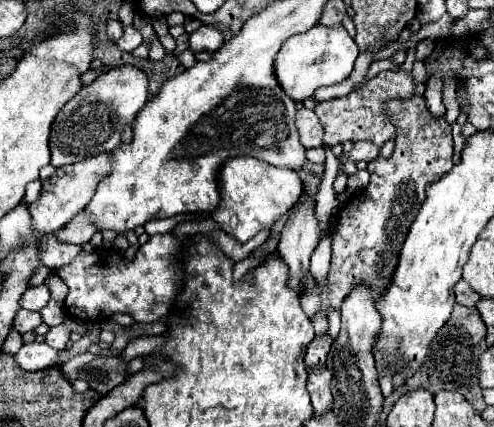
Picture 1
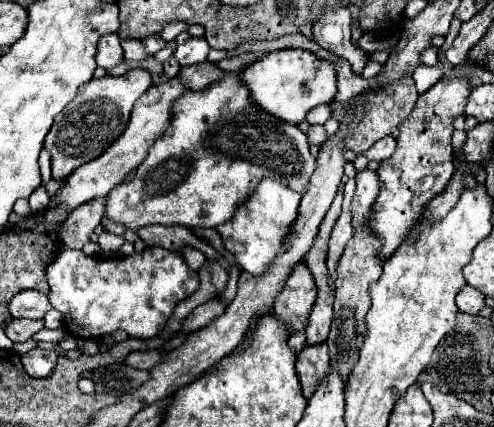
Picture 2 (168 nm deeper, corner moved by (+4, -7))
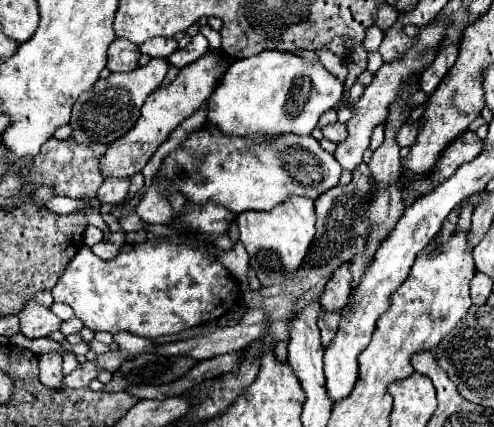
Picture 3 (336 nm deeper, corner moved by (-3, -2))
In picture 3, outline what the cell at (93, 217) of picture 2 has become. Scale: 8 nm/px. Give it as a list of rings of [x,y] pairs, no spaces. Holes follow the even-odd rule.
[[[104,178],[104,184],[98,188],[98,200],[102,204],[120,204],[128,194],[130,178]]]

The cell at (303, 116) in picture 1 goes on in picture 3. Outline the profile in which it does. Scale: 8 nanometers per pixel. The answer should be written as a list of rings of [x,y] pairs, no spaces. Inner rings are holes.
[[[334,122],[334,124],[326,126],[326,128],[322,128],[322,132],[324,132],[324,138],[326,138],[326,140],[330,140],[330,142],[334,142],[334,144],[344,142],[344,140],[346,140],[346,136],[348,136],[346,126],[344,126],[344,124],[340,124],[340,122]]]

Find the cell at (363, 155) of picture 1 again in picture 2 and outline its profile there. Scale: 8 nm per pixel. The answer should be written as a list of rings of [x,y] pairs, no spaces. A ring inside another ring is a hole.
[[[389,135],[389,137],[377,141],[371,149],[367,149],[367,151],[365,151],[365,157],[367,157],[369,161],[383,161],[383,159],[387,159],[389,155],[393,155],[393,149],[395,149],[395,141],[393,141],[393,137]]]

